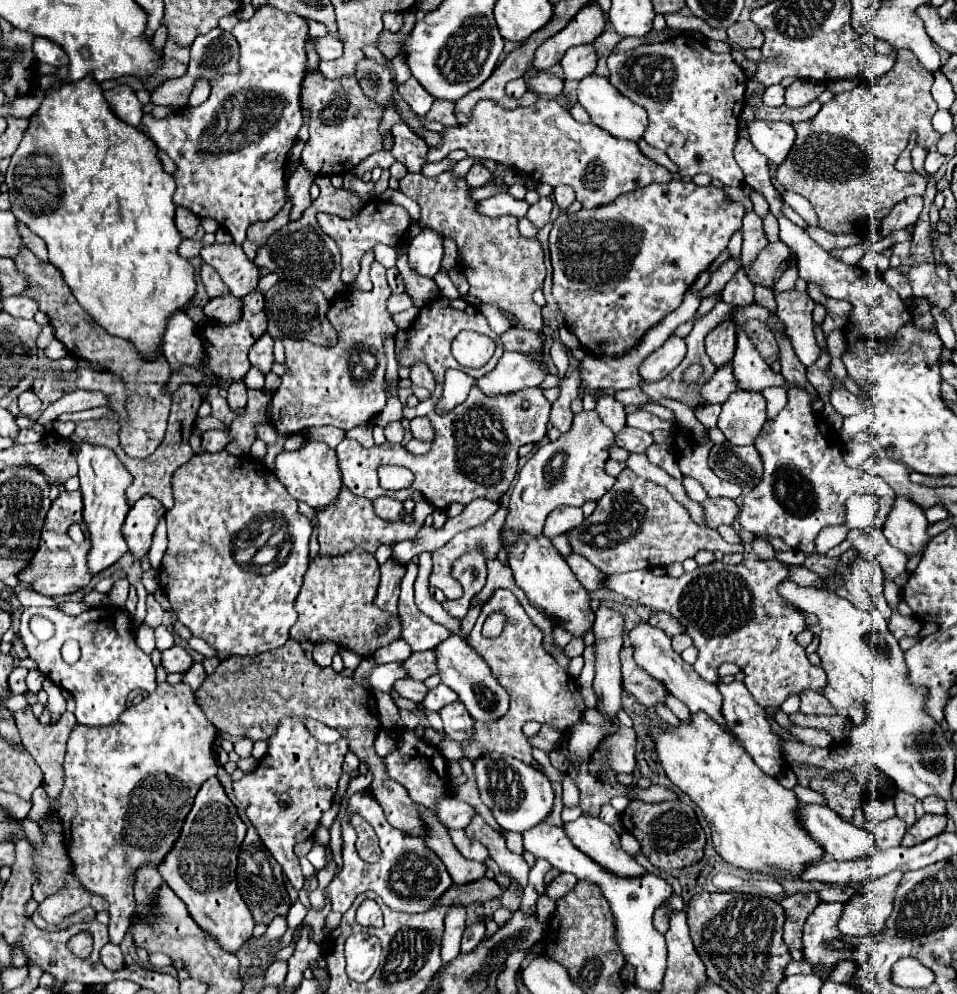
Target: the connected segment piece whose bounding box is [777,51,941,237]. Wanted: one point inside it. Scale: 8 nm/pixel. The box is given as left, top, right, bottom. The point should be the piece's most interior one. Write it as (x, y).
(842, 161)

